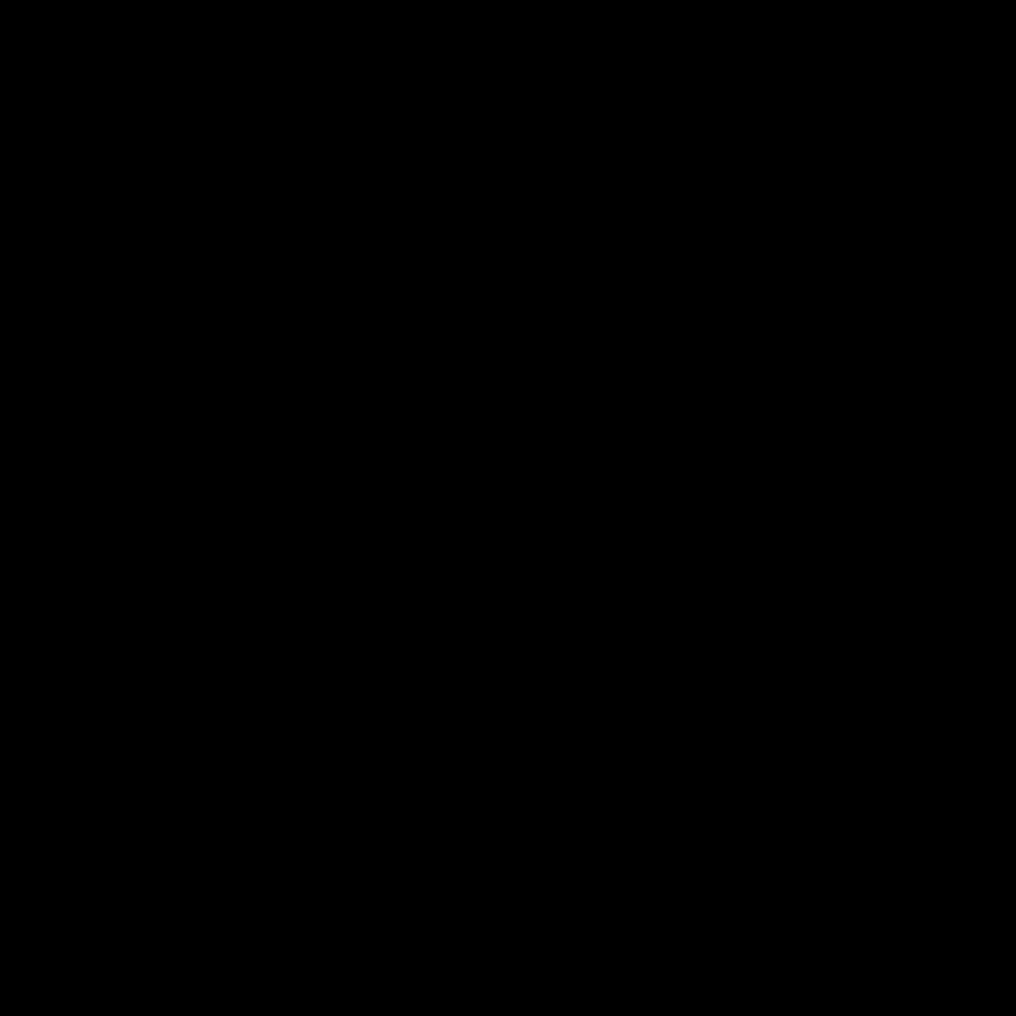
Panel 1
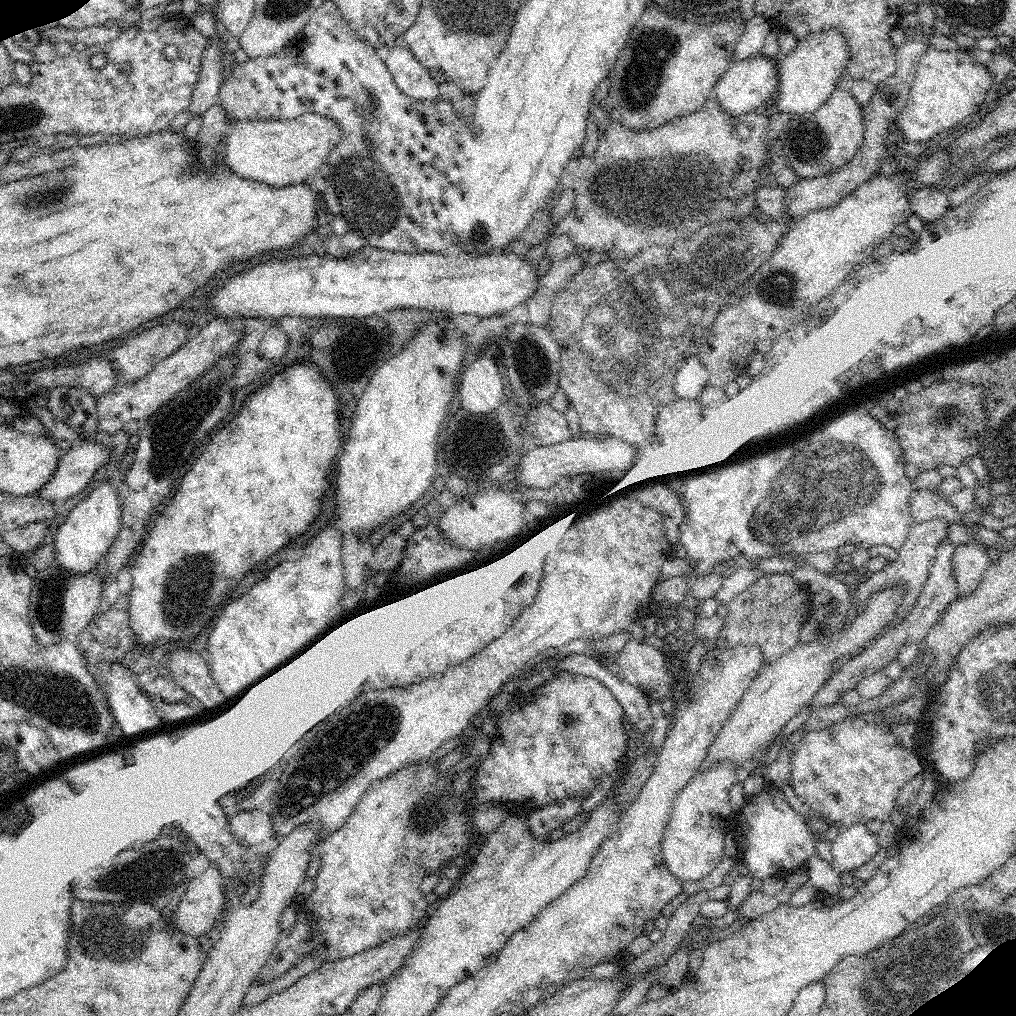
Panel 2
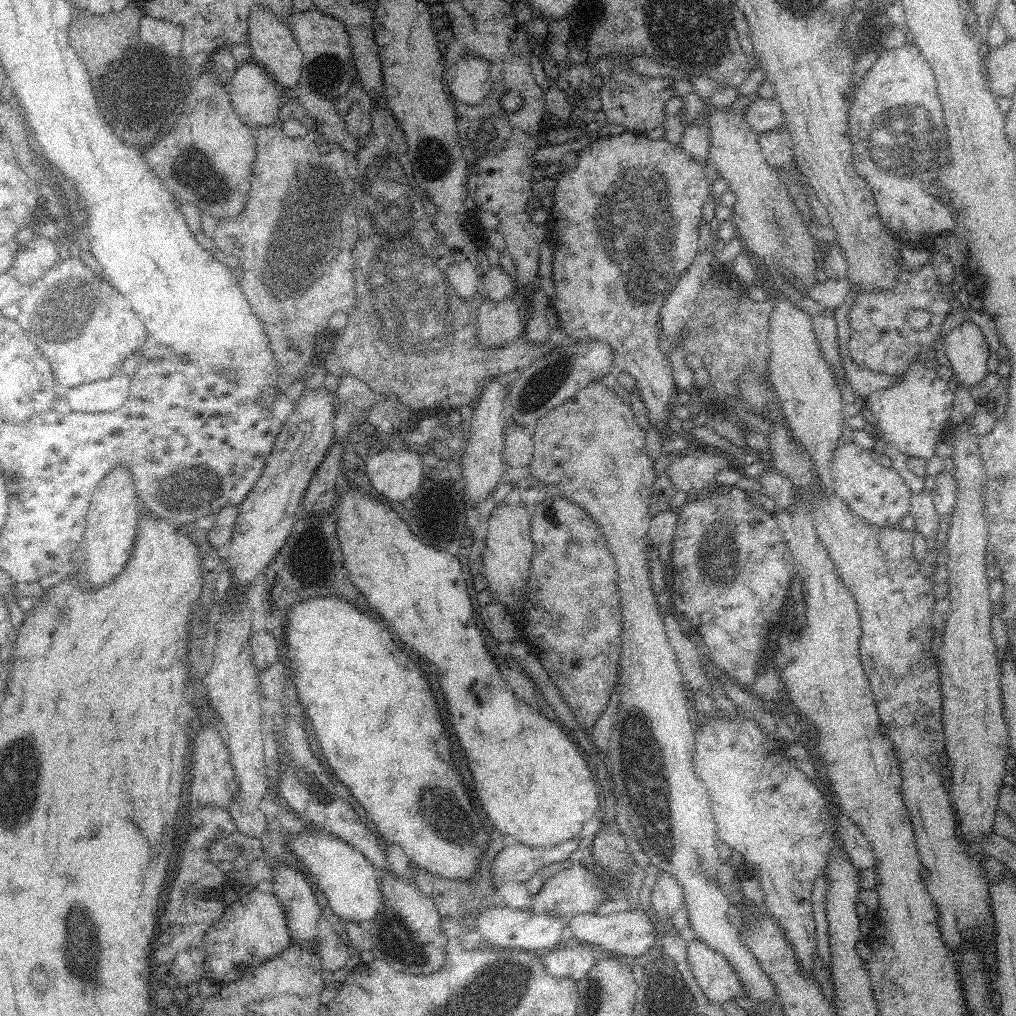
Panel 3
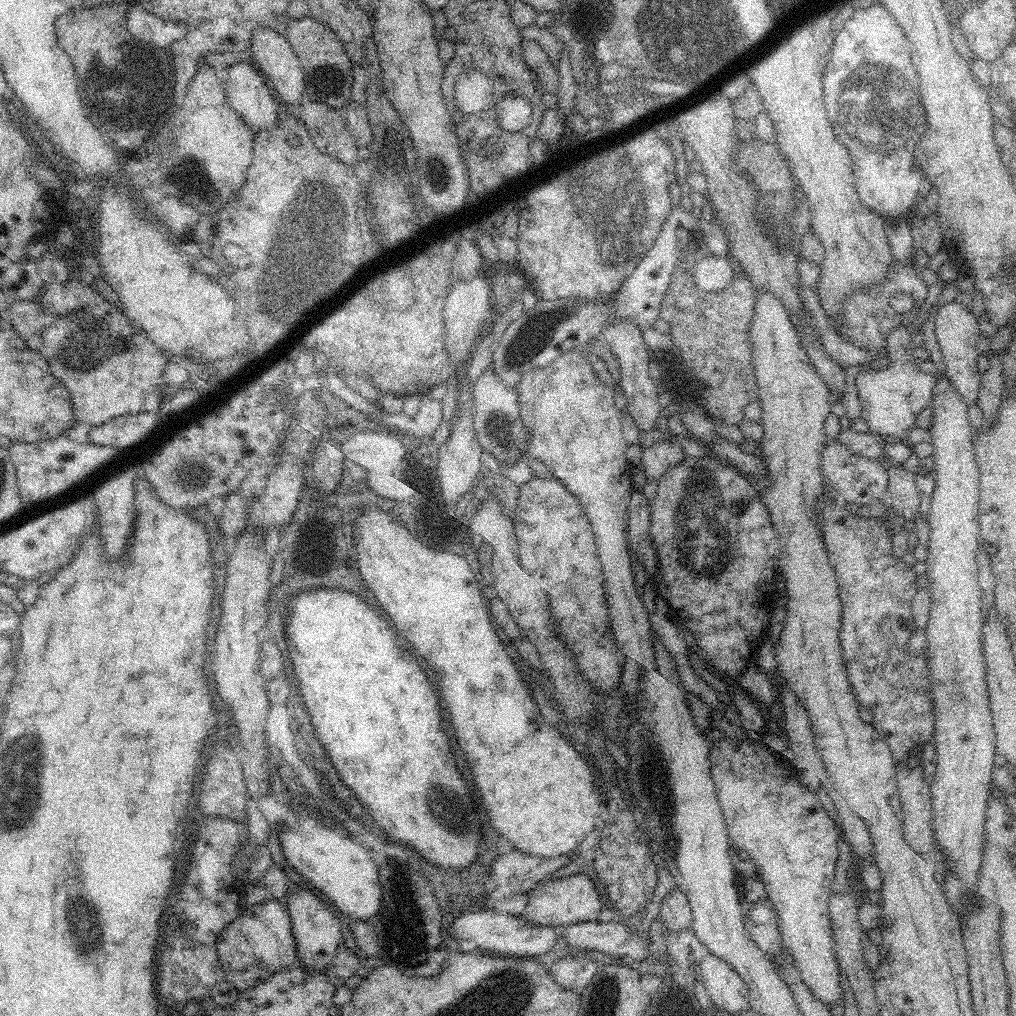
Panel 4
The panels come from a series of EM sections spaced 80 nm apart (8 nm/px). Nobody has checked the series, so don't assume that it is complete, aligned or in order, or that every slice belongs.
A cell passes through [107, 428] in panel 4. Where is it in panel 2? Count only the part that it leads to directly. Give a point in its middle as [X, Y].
[411, 78]

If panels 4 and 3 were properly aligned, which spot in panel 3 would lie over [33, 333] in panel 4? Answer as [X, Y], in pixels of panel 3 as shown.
[8, 304]

